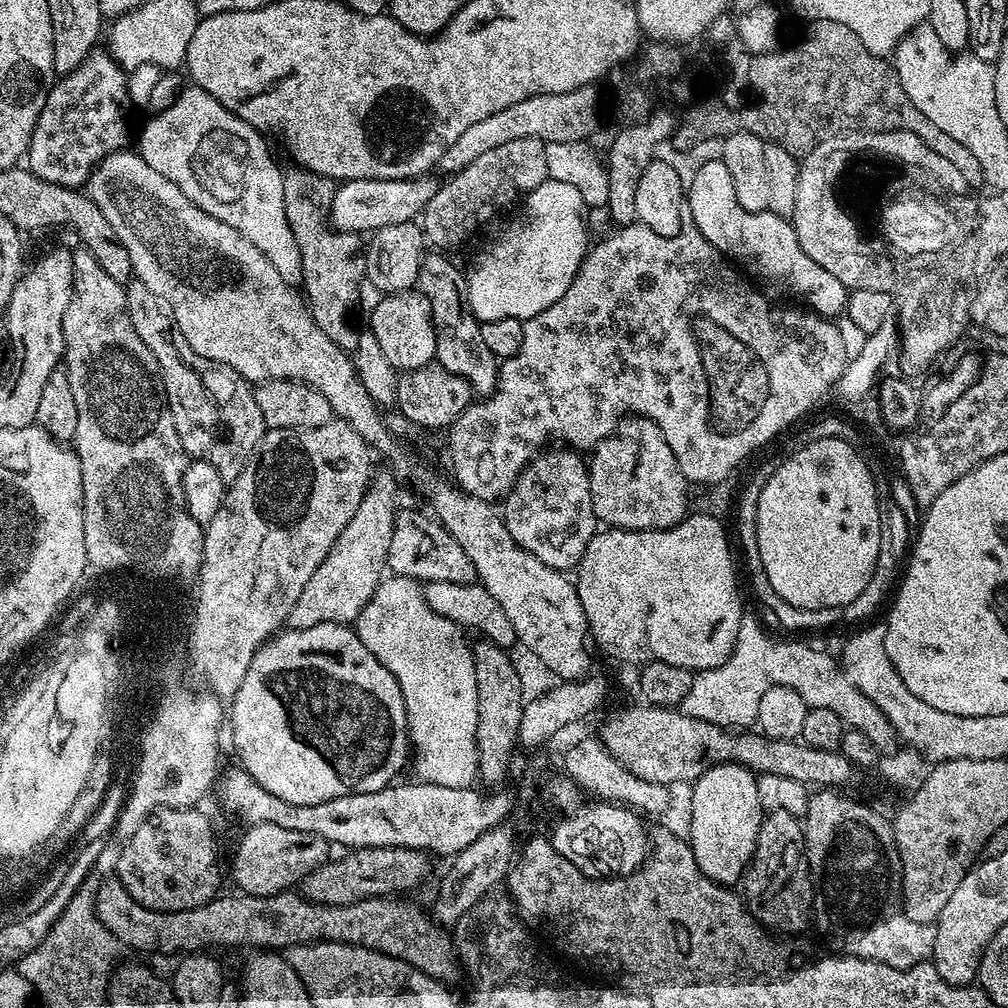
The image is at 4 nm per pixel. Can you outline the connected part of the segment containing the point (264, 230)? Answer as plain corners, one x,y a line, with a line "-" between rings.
188,86
181,91
166,110
149,115
148,125
138,132
138,151
154,170
158,170
166,178
170,178
190,197
202,210
234,226
258,250
262,250
278,274
289,278
299,277
300,247
296,241
296,233
288,225
284,209
282,168
276,165
272,152
268,149
265,137
257,128
252,128
242,118
238,118
218,98
214,98
205,88

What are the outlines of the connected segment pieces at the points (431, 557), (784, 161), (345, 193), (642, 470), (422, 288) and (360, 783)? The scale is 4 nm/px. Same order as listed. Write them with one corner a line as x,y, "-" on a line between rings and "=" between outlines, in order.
408,508
397,511
394,518
394,528
390,534
390,548
388,550
389,573
398,576
409,576
417,582
458,582
471,584
476,580
474,562
466,558
466,552
448,531
443,528
439,520
433,518
427,511
415,512
=
738,131
722,140
722,159
735,180
736,193
746,210
769,212
785,218
796,208
800,165
797,157
773,140
763,140
749,132
=
425,174
415,180
346,180
335,189
330,209
333,229
357,234
376,233
379,228
394,226
398,222
415,221
423,213
425,204
434,198
441,181
431,180
=
635,414
624,417
605,440
598,442
596,447
591,449
587,465
592,509
601,525
608,528
625,528
628,532
653,532
673,528
689,515
689,481
684,479
674,458
674,450
670,450
670,442
666,442
662,430
650,418
=
432,250
424,257
424,265
420,271
418,291
430,302
432,321
436,326
436,359
448,372
461,376
483,398
496,386
498,375
498,357
486,347
482,339
481,321
473,314
468,304
468,278
463,271
459,272
445,253
=
315,624
309,628
288,628
277,631
257,648
246,670
246,676
242,678
242,686
238,686
236,695
231,697
230,704
232,704
232,732
236,735
236,752
240,755
239,767
247,770
254,778
254,782
262,786
262,790
270,790
270,794
291,804
306,806
326,802
330,798
342,798
346,794
355,792
382,790
399,777
396,775
403,770
404,763
407,760
409,763
410,760
408,716
404,710
402,690
394,674
390,674
390,670
386,670
386,666
382,666
382,662
378,662
378,658
374,658
374,654
370,654
366,646
362,646
355,631
346,624

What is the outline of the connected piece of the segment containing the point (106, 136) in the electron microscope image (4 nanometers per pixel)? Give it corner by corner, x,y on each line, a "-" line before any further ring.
93,50
73,72
63,73
52,85
46,106
34,128
32,141
26,153
26,167
46,182
67,188
80,188
93,175
111,152
123,152
133,143
132,92
128,89
129,73
107,51

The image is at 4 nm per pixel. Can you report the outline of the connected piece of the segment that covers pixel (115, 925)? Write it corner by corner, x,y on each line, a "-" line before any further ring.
109,878
105,884
101,883
96,889
96,903
94,905
96,909
96,918
100,921
102,927
110,933
113,940
124,944
128,948
137,948
140,952
180,952
179,954
192,954
197,950
210,950
206,948
256,948
252,950
287,950
292,947
293,944
310,944
313,942
331,942
333,944
352,944
356,948
369,948
375,952
381,952
387,956
392,956
396,960
404,960
410,966
414,966
419,972
425,972
427,976
431,976
433,980
439,980
441,982
448,982
448,979
452,976
452,960
454,964
454,945
450,939
447,931
441,930
435,923
427,924
424,921
424,912
416,904
411,904
408,900
400,900
404,898
389,898
388,896
370,897
367,900
358,900
353,904
346,905
328,905
328,904
316,904
312,900
305,898
298,898
288,896
292,894
281,894
278,896
249,896
247,894
235,894
236,896
223,896
223,894
217,895
215,898
208,901
208,903
198,906
197,908
191,908
190,910
178,910
177,912
154,912
149,908
144,908
140,904
134,903
130,898
130,894
126,894
126,890
122,886
122,882
115,878

